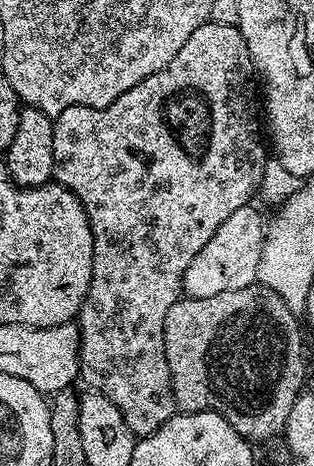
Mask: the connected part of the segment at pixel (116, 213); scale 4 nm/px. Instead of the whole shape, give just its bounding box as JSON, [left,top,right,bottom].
[52,21,269,437]

